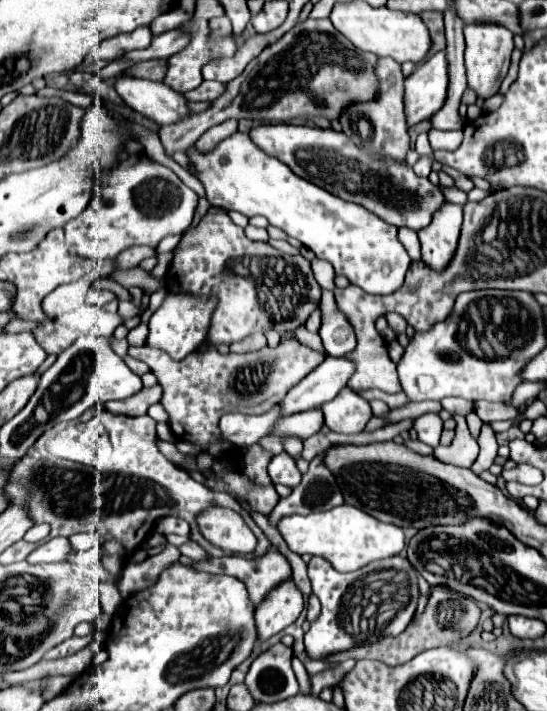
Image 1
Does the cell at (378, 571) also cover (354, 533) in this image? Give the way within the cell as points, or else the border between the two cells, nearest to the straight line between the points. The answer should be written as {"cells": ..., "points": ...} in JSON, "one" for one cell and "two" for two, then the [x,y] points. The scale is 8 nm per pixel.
{"cells":"two","points":[[313,556],[326,558],[335,567],[335,570],[349,573],[360,570],[371,562],[405,554]]}

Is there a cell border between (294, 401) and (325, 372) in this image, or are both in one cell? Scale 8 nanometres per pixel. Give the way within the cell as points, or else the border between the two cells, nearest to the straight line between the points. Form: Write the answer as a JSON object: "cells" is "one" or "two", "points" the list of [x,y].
{"cells":"one","points":[[307,384]]}

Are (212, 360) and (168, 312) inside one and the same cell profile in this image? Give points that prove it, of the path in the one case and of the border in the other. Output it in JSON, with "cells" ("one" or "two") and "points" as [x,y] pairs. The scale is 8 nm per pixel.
{"cells":"two","points":[[175,361],[183,361],[183,358],[186,358],[188,355],[191,355],[191,352],[197,351],[198,349]]}

